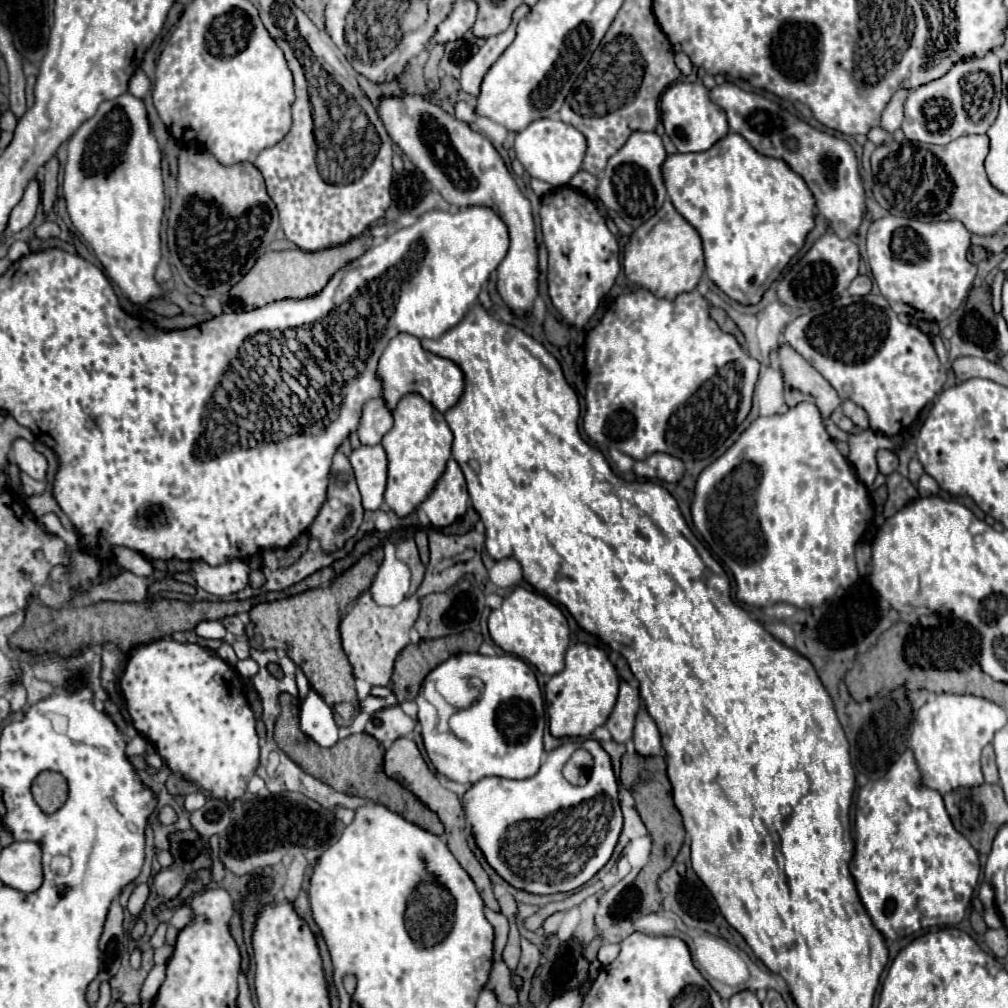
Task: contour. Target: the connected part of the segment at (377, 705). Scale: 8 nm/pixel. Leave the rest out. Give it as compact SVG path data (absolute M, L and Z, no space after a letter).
M368 696L368 698L360 700L360 712L366 712L366 714L374 714L376 710L380 710L384 706L386 706L386 702L376 696Z

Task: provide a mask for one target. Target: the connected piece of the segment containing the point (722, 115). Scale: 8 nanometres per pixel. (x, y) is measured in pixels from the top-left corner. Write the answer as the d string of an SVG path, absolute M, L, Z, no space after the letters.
M678 80L666 88L660 98L660 112L664 130L672 138L678 152L704 152L728 134L726 112L708 98L708 90L700 82Z

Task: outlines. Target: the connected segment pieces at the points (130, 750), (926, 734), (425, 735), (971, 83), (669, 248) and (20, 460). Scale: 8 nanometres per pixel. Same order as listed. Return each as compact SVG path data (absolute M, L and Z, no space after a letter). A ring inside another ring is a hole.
M136 736L136 738L128 740L128 744L126 744L128 756L142 756L144 752L146 752L146 740L142 736Z
M934 694L918 710L910 748L916 754L924 784L940 794L958 786L980 786L980 752L1006 724L1006 712L998 704L974 694Z
M496 646L496 654L494 655L483 655L479 651L472 654L460 653L453 655L458 656L458 660L462 660L456 666L456 676L460 676L460 668L474 668L474 676L472 674L466 676L466 684L470 688L480 690L478 699L482 694L482 700L478 700L478 704L474 704L474 708L454 708L450 704L452 712L460 709L462 709L462 712L454 712L450 716L448 732L436 732L436 710L422 698L424 682L416 698L418 706L417 719L422 727L421 735L428 758L440 774L444 774L448 780L454 780L458 784L474 784L474 782L478 782L486 776L524 780L524 778L530 778L538 772L540 762L543 762L546 756L542 734L544 726L546 726L544 700L542 700L542 692L540 692L540 686L536 682L534 671L528 663L522 662L520 658L500 650L497 652L497 648Z
M990 52L984 58L964 58L956 62L942 78L910 90L910 96L904 104L902 130L908 140L918 140L928 144L948 144L966 134L986 134L990 124L996 120L1000 94L1002 94L1002 82L1000 82L998 56ZM938 98L942 98L942 108L938 104ZM924 104L936 104L936 120L928 118Z
M672 202L666 204L650 218L646 224L638 226L630 240L624 246L622 258L624 274L630 282L650 290L658 298L676 298L682 292L694 290L698 280L704 274L704 254L702 254L702 240L698 232L674 210Z
M24 438L14 440L12 452L14 452L14 462L18 464L18 468L22 472L26 472L34 480L44 480L46 468L48 468L46 458L40 452L36 452L28 440L24 440Z

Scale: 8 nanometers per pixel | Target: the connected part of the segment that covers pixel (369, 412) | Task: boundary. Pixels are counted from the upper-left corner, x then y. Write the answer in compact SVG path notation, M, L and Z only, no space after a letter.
M374 398L364 404L362 424L358 428L358 436L362 444L380 444L384 434L392 428L392 412L388 410L384 398Z

